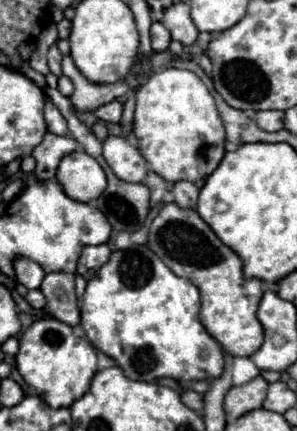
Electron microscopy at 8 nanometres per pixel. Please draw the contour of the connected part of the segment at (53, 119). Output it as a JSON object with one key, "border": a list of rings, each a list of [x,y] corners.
{"border":[[[46,100],[46,106],[44,106],[44,116],[46,116],[48,132],[58,134],[58,136],[66,136],[66,134],[68,134],[66,120],[64,120],[64,116],[58,112],[58,108],[52,104],[52,100]]]}

